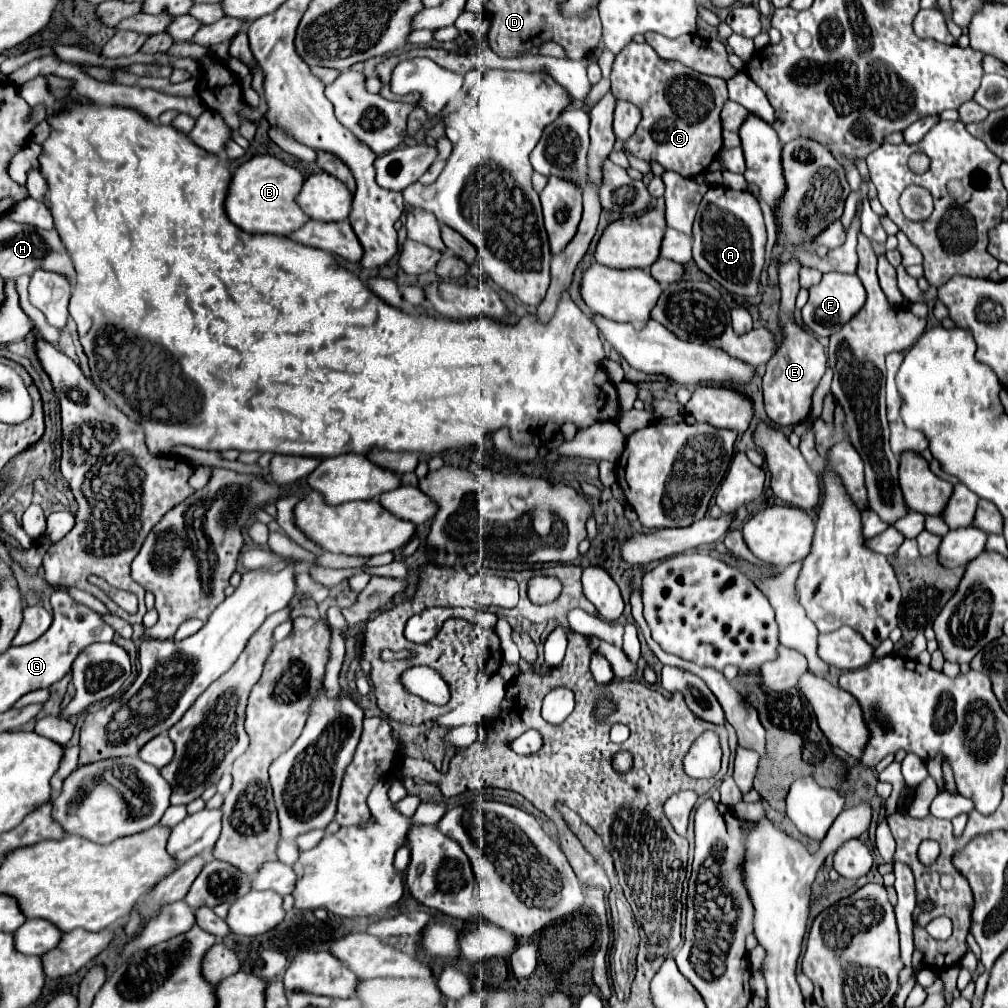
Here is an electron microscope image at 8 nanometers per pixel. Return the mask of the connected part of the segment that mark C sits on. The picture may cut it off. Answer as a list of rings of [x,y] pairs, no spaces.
[[[634,41],[616,55],[610,79],[614,97],[630,101],[642,111],[640,127],[624,143],[626,149],[638,159],[654,159],[688,179],[710,167],[722,149],[720,111],[728,101],[724,79],[696,73],[678,61],[664,61],[648,43]]]

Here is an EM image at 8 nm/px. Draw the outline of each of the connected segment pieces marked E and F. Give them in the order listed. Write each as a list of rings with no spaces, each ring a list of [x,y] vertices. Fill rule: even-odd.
[[[790,259],[790,263],[784,263],[780,267],[780,291],[782,291],[780,321],[782,321],[782,331],[784,331],[786,337],[782,339],[782,345],[780,345],[778,353],[768,361],[764,383],[762,383],[766,415],[778,427],[798,425],[800,421],[804,421],[808,417],[810,403],[812,403],[812,393],[814,393],[816,385],[820,383],[820,379],[826,371],[826,353],[824,353],[822,343],[810,331],[800,329],[792,321],[794,301],[796,301],[796,295],[798,295],[798,289],[800,289],[798,271],[800,271],[800,263],[796,263],[796,259]]]
[[[826,273],[818,285],[810,287],[810,299],[802,307],[802,321],[818,337],[830,337],[836,331],[840,331],[840,327],[860,311],[860,307],[864,305],[864,299],[866,299],[866,291],[858,275]]]

